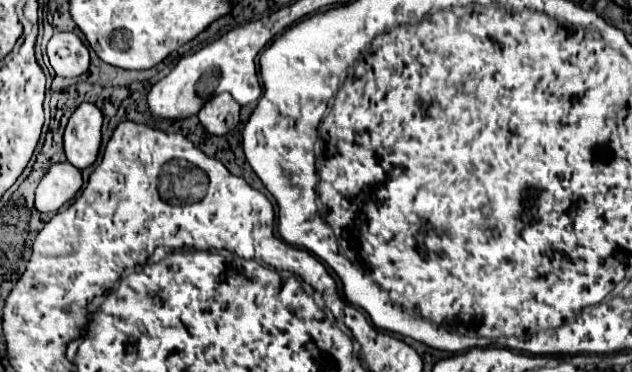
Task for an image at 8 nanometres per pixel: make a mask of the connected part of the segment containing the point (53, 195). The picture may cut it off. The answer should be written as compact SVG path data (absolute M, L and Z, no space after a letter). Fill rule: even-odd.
M53 165L35 189L35 209L39 213L55 213L61 205L75 197L81 185L81 171L73 165Z

